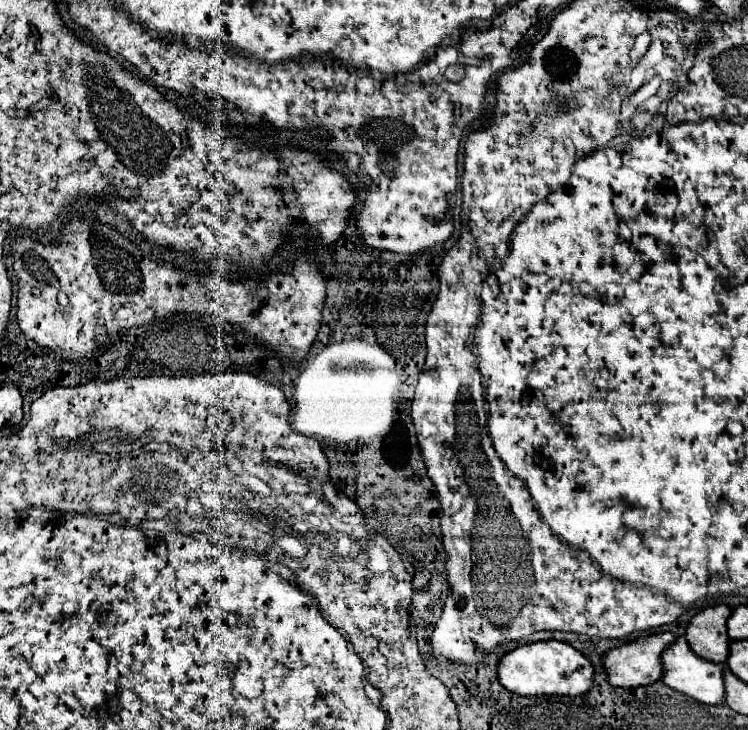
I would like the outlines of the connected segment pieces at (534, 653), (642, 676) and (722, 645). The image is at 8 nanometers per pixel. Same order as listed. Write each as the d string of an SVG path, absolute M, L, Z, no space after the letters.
M537 641L509 651L499 663L499 681L517 695L585 695L593 687L595 669L575 647L563 641Z
M655 633L611 649L603 659L607 679L617 687L639 687L661 681L661 655L675 639L673 633Z
M715 605L697 613L685 633L685 639L693 647L693 651L709 659L713 663L725 663L729 655L729 635L727 635L727 619L731 615L731 607Z

